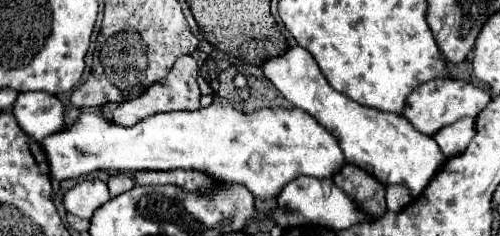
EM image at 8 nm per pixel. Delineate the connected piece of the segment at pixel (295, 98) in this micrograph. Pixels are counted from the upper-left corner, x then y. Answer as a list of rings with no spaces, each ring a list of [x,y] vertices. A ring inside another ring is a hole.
[[[291,47],[285,55],[265,61],[263,71],[289,103],[315,117],[339,141],[347,163],[365,169],[379,183],[405,185],[411,197],[417,197],[437,175],[437,171],[441,171],[447,157],[441,153],[433,137],[417,133],[403,115],[359,105],[347,95],[335,91],[305,49]]]

